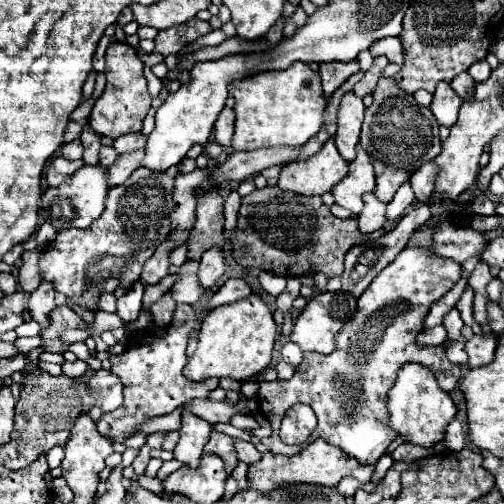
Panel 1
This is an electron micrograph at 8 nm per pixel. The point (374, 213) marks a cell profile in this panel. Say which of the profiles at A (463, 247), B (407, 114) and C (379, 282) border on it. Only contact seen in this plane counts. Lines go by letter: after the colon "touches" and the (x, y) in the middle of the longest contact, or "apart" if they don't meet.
A: apart
B: touches (379, 198)
C: apart

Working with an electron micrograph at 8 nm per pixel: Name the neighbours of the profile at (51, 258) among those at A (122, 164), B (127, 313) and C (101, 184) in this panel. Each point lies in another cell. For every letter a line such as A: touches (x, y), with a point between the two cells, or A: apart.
A: touches (127, 178)
B: touches (132, 284)
C: touches (93, 220)

